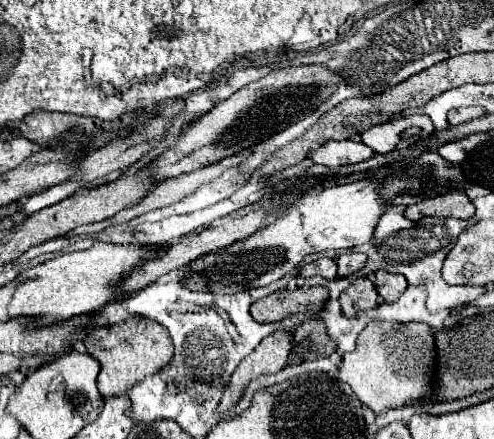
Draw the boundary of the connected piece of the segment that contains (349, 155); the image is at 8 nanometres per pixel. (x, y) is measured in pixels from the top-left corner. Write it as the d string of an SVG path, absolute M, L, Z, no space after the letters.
M346 139L346 141L330 141L318 151L310 153L310 159L314 163L326 165L326 167L338 167L338 165L350 165L366 161L374 155L370 147L366 147L362 141Z

